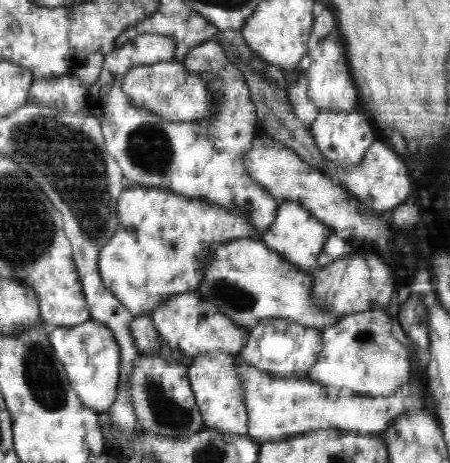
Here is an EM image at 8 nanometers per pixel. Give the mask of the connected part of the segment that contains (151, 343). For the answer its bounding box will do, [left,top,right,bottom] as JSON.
[131,316,192,365]

